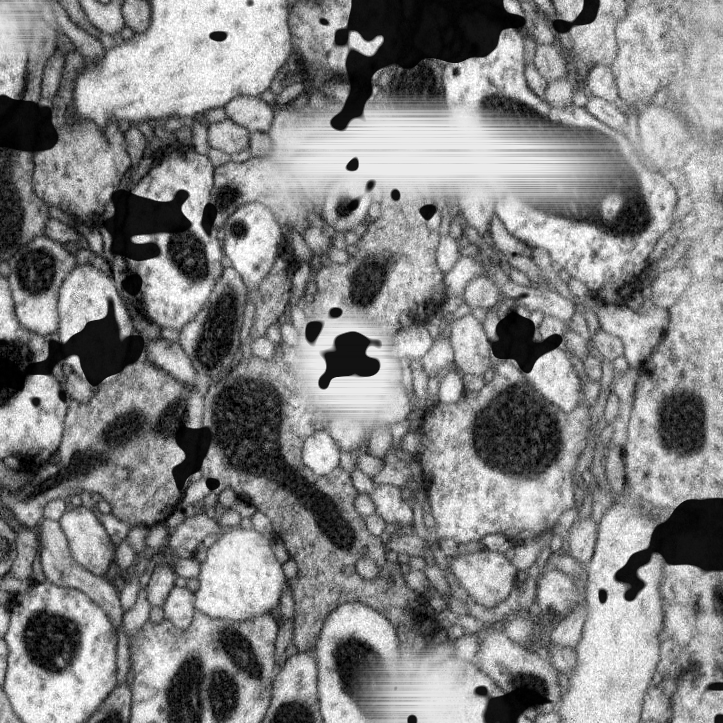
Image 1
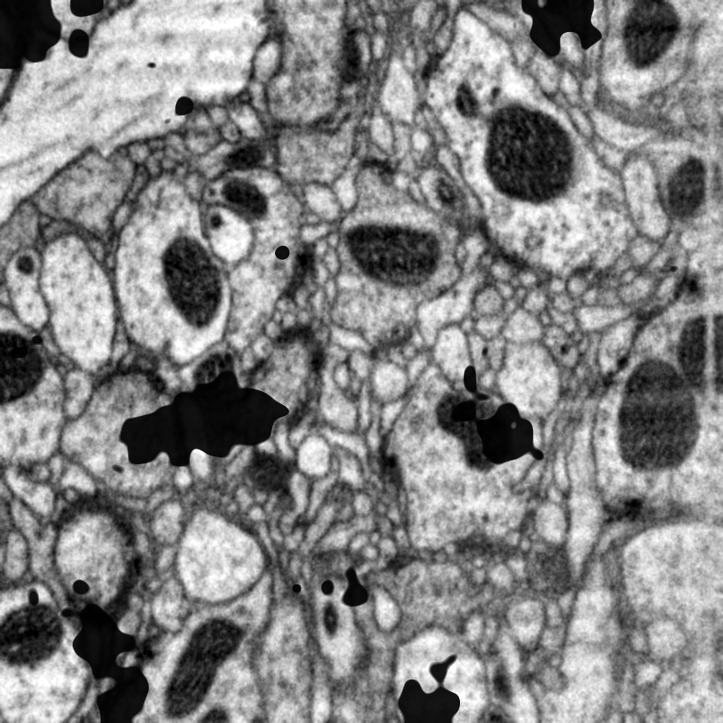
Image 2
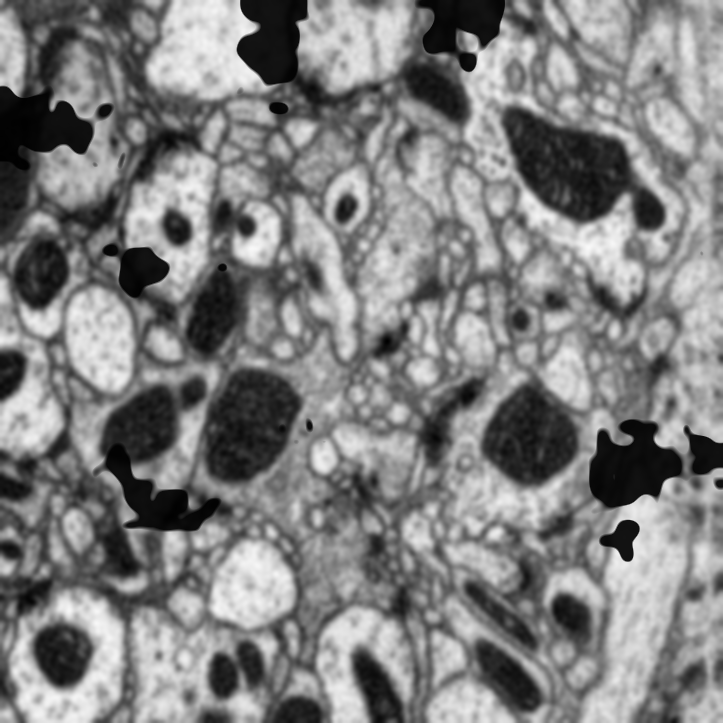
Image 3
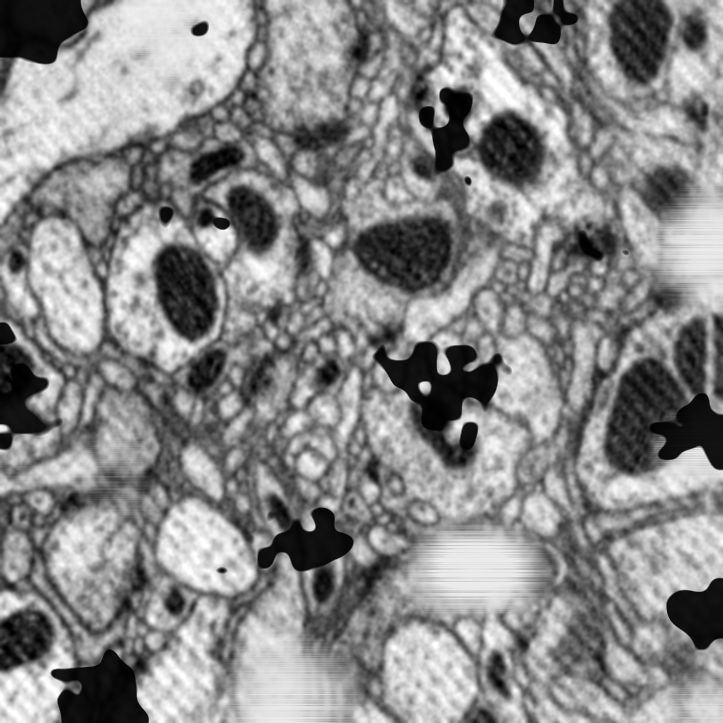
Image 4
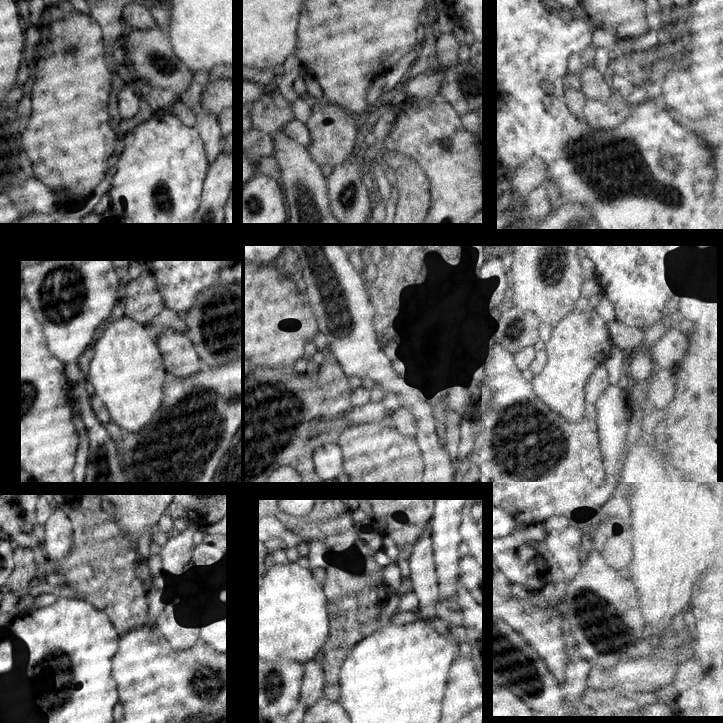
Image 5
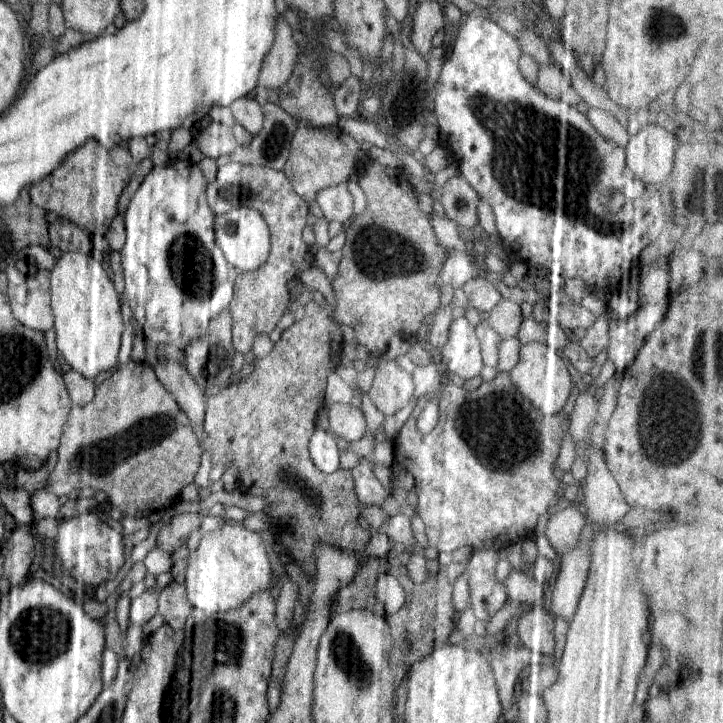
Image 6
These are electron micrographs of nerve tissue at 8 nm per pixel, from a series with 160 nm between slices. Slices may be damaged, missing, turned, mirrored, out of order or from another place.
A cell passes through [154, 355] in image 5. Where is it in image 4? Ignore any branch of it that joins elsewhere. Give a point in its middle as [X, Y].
[71, 294]

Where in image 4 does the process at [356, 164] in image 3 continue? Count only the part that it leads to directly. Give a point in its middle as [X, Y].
[314, 198]

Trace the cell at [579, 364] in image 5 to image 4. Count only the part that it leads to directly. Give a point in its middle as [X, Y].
[520, 384]

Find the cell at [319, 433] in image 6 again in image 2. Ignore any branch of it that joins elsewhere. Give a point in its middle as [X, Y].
[313, 457]

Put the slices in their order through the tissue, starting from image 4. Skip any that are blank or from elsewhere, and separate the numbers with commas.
4, 2, 6, 1, 3, 5

